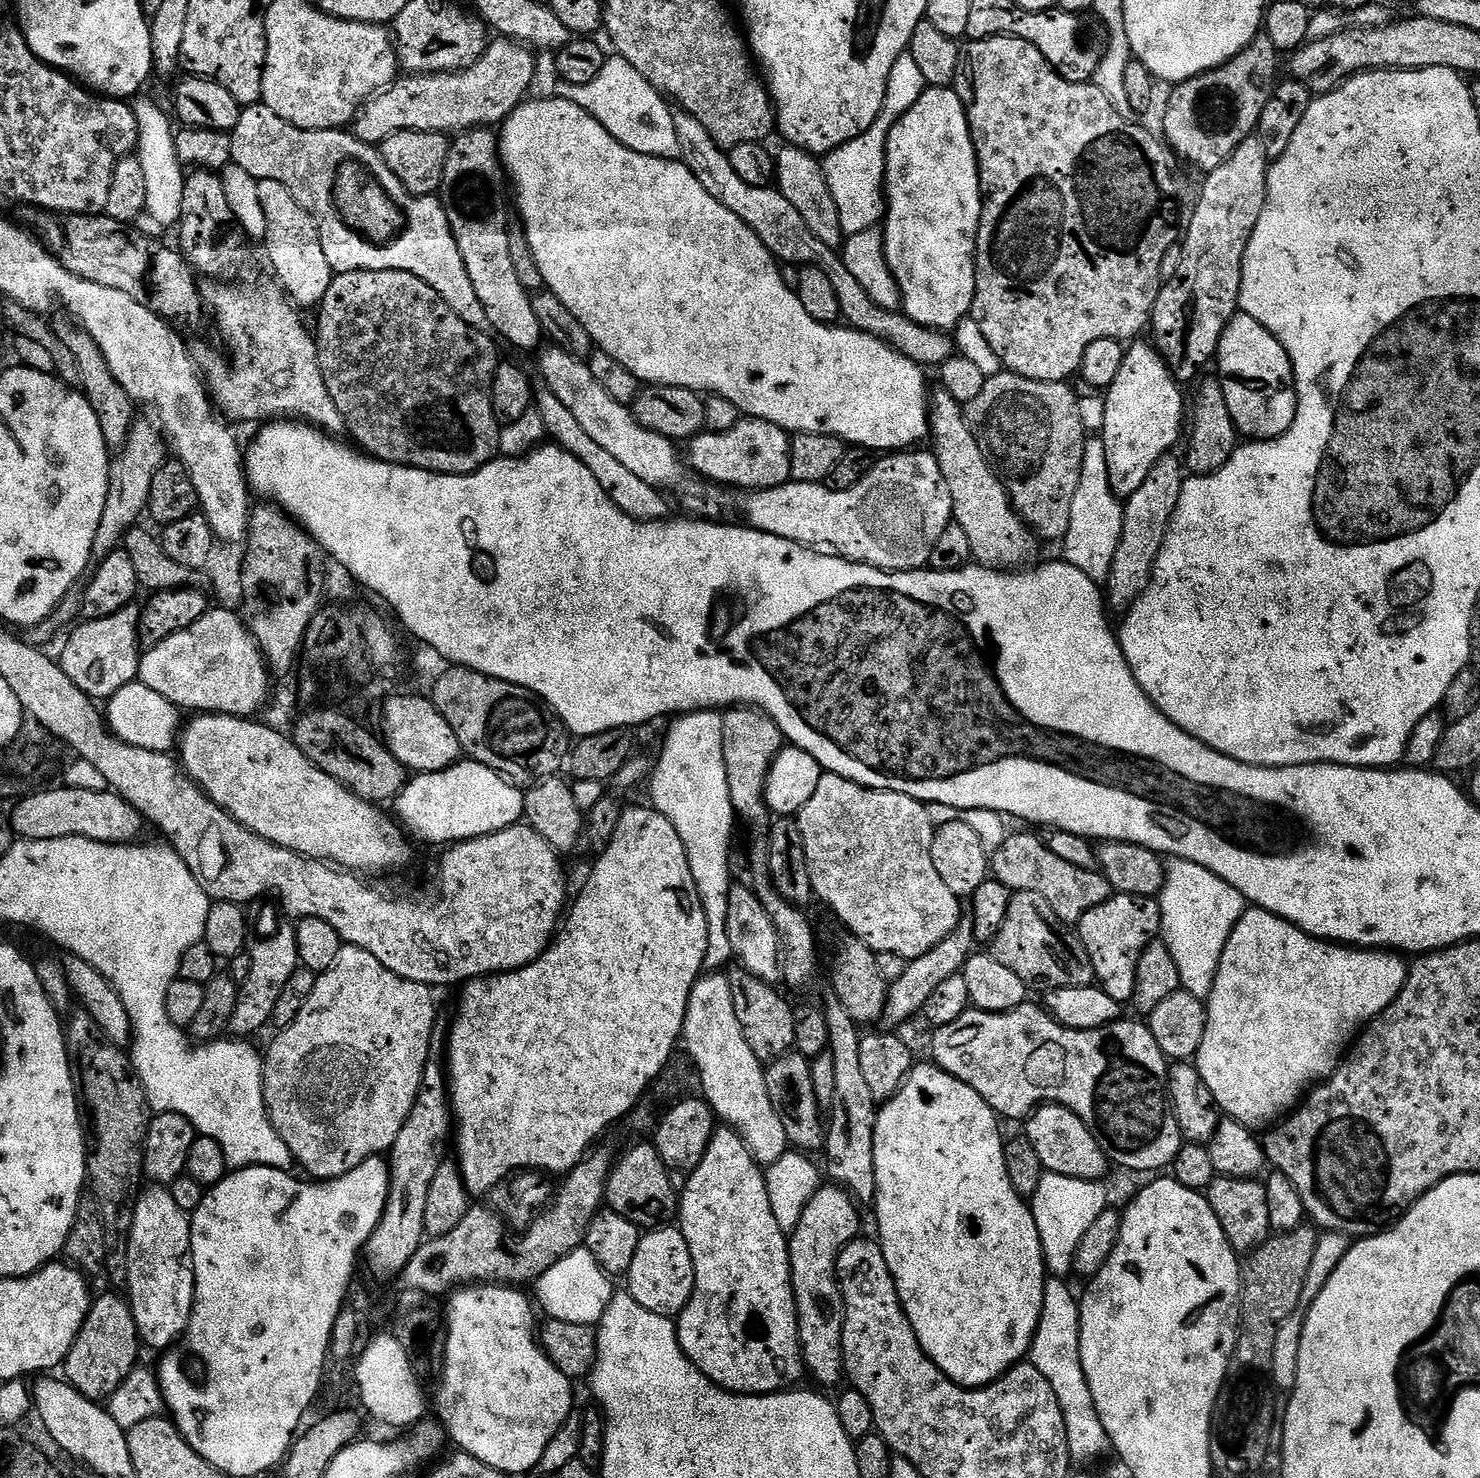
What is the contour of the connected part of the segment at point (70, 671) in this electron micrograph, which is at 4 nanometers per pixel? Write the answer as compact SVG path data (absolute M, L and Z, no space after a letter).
M129 606L118 614L110 614L110 618L77 623L67 633L68 641L58 655L59 666L66 678L70 678L70 682L74 682L78 690L91 696L93 700L107 702L111 696L118 694L118 690L122 690L122 686L133 683L139 677L142 655L140 613L139 607Z

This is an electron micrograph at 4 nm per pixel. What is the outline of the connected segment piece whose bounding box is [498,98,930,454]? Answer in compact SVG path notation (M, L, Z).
M551 98L552 100L532 100L520 104L512 113L505 118L502 127L498 132L498 143L500 145L500 163L506 173L507 179L516 187L516 196L514 192L514 208L518 211L518 218L524 224L524 233L530 242L530 250L534 250L534 262L538 262L538 270L542 270L542 278L544 279L544 288L553 292L558 298L558 302L562 302L562 306L566 306L566 310L570 310L570 314L574 314L574 318L578 318L578 322L582 322L582 326L586 326L586 334L590 334L593 345L599 351L610 354L610 358L618 358L618 362L622 362L622 366L626 366L626 370L630 370L630 374L634 374L645 385L651 386L661 384L662 386L682 386L689 388L692 392L701 394L711 394L721 396L722 398L730 398L730 402L734 402L734 406L738 406L741 413L745 417L753 420L765 420L774 426L783 428L789 434L798 432L809 432L810 434L826 434L827 436L837 436L839 440L844 441L845 445L855 446L857 449L873 448L874 451L880 452L876 454L891 454L901 450L911 449L920 439L929 435L928 426L928 409L930 407L930 387L928 388L928 380L924 377L925 369L919 364L915 364L910 358L903 356L898 350L894 350L886 342L882 342L878 338L874 338L865 332L857 332L851 326L829 326L827 324L819 324L814 318L810 318L810 314L806 314L806 306L802 306L802 302L796 296L796 290L788 289L783 281L780 273L781 265L776 257L770 254L770 250L766 250L766 246L762 242L762 238L758 238L758 234L754 234L754 230L750 230L750 226L746 226L746 222L742 222L742 218L738 218L738 214L734 214L730 210L726 210L726 206L722 206L722 202L718 202L718 198L714 198L710 194L706 194L702 182L698 182L698 178L694 178L694 174L690 174L690 170L679 159L673 158L663 160L657 156L643 156L634 150L630 150L626 146L622 146L616 139L610 135L605 128L592 117L589 112L582 110L582 106L578 106L574 102L563 98Z

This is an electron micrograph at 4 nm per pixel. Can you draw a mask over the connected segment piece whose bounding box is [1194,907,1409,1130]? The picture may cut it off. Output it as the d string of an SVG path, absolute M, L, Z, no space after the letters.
M1249 907L1245 910L1222 950L1222 962L1218 966L1212 993L1208 995L1206 1001L1208 1009L1206 1032L1202 1034L1202 1046L1196 1051L1194 1057L1196 1069L1202 1074L1202 1082L1206 1082L1206 1086L1210 1086L1210 1094L1214 1094L1216 1106L1221 1113L1253 1130L1261 1130L1260 1128L1264 1127L1267 1129L1269 1126L1275 1125L1285 1114L1291 1113L1301 1103L1302 1097L1309 1089L1327 1081L1328 1077L1336 1071L1340 1061L1346 1055L1346 1049L1355 1041L1361 1029L1378 1014L1382 1014L1382 1010L1386 1010L1386 1006L1390 1006L1390 1002L1394 1002L1394 998L1398 998L1408 977L1409 965L1406 960L1404 964L1404 960L1403 955L1392 950L1357 948L1321 940L1319 936L1306 934L1301 928L1295 928L1293 924L1288 924L1282 918L1261 908Z

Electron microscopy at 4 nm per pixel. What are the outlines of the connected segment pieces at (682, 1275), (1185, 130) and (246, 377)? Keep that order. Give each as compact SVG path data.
M656 1227L641 1235L638 1250L634 1253L634 1262L630 1262L630 1270L626 1274L627 1280L626 1291L640 1306L654 1314L673 1318L679 1315L694 1294L696 1281L694 1258L679 1227Z
M1261 34L1219 68L1175 85L1169 91L1172 93L1164 108L1163 139L1167 147L1173 153L1176 151L1186 163L1193 164L1200 174L1222 166L1222 162L1255 133L1262 110L1266 110L1266 102L1270 102L1276 90L1279 68L1282 68L1282 53L1268 36Z
M208 282L202 288L204 303L211 315L212 312L216 315L220 336L233 360L233 364L228 364L227 358L212 348L195 353L194 359L200 365L213 405L229 421L295 418L329 434L343 433L344 419L338 414L338 406L334 406L334 398L330 398L330 390L326 390L326 378L322 378L318 366L315 335L309 325L308 328L304 325L301 313L279 291L259 296L232 287L236 286Z

